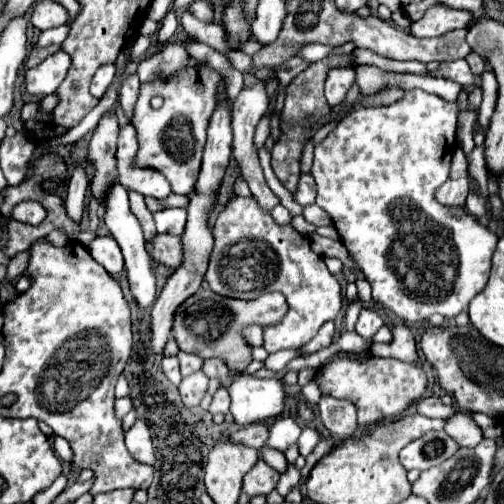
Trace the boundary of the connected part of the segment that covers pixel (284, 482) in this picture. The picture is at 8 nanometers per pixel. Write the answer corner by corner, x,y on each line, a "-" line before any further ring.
288,464
288,472
280,476
280,482
278,482
278,488
276,488
276,490
278,490
282,496
286,496
292,488
298,486
298,482
300,482
300,472
296,470
294,464

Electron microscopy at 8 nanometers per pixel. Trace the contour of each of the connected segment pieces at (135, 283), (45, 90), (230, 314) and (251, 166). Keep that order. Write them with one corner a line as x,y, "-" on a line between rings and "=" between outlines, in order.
114,184
110,190
108,190
108,196
106,196
106,204
104,204
104,222
110,230
110,234
116,238
118,246
122,248
122,254
124,254
124,268
126,268
126,274
128,274
128,284
130,284
130,294
134,296
134,300
138,302
140,308
150,308
156,300
156,276
152,272
152,266
150,266
150,256
144,248
144,236
142,236
142,228
138,224
138,220
132,216
130,212
130,206
128,206
128,192
126,188
122,188
120,184
=
54,52
46,60
42,60
36,68
30,68
26,72
26,92
38,98
44,98
58,90
58,84
66,78
66,72
70,68
70,56
66,52
=
198,290
178,308
172,334
180,350
188,354
196,354
202,360
208,360
210,356
218,356
220,360
226,362
230,370
246,372
248,364
252,362
252,346
242,336
244,328
250,324
258,324
264,328
280,322
282,316
286,316
286,298
280,292
262,294
256,300
234,300
214,294
212,290
=
256,82
256,84
250,86
250,88
242,88
242,92
238,94
238,98
236,98
234,106
232,106
232,130
234,130
232,150
234,150
234,156
236,156
238,164
240,164
240,172
242,172
244,180
248,182
248,186
250,186
250,190
252,190
252,196
258,200
258,204
262,206
264,212
272,212
274,206
280,204
280,198
268,188
268,184
266,184
266,180
264,180
264,174
262,174
262,166
260,166
260,162
258,162
258,154
256,154
256,150
254,150
254,142
252,142
252,138
254,138
254,128
256,128
256,124
260,122
260,118
264,116
266,108
268,108
268,94
266,94
264,82

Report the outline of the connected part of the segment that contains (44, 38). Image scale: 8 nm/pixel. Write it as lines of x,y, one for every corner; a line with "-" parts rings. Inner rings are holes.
64,24
64,26
58,26
58,28
50,28
50,30
44,30
36,42
36,48
48,48
52,44
62,44
64,38
68,36
68,30
70,26

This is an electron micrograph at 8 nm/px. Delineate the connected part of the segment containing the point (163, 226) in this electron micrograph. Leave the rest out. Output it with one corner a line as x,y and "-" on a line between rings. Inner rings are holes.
168,208
154,214
158,232
170,232
172,236
182,236
186,226
186,210
182,208

